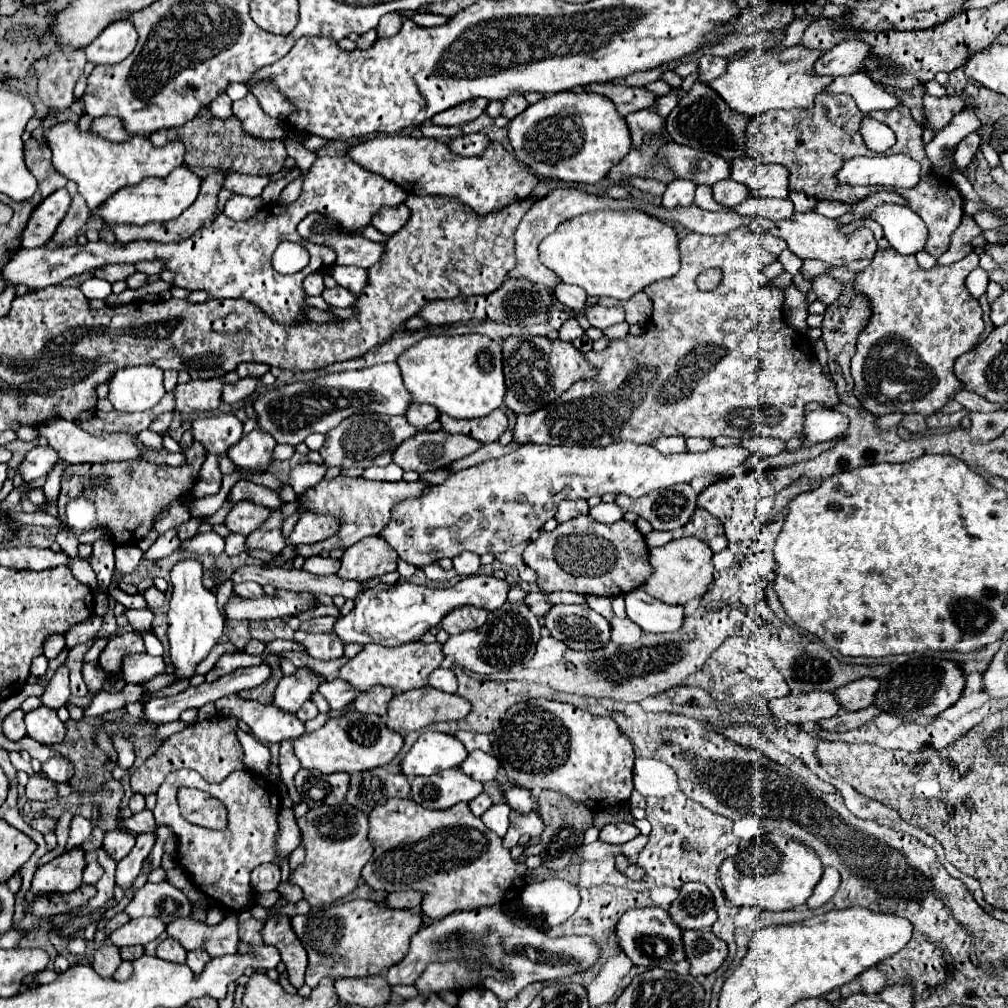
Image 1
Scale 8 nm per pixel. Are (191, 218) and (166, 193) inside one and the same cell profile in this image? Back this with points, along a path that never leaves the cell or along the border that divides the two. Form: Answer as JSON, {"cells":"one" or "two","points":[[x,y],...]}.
{"cells":"two","points":[[111,227],[123,224],[144,226],[148,223],[163,223],[176,219],[196,200],[200,190],[201,179]]}

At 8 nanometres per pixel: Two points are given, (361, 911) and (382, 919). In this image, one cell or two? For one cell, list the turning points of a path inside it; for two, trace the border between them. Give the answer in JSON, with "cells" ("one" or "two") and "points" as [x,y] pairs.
{"cells":"one","points":[[369,918]]}

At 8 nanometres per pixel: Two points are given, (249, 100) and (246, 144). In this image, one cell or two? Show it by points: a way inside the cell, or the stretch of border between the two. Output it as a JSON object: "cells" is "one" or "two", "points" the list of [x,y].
{"cells":"two","points":[[233,114],[238,119],[240,119],[244,131],[248,132],[250,135],[262,139],[282,140]]}

